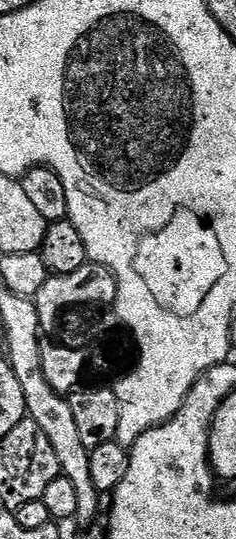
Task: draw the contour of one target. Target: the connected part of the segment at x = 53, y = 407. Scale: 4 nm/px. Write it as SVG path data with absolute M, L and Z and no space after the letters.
M23 379L21 393L25 393L25 405L30 419L37 421L37 425L49 437L53 444L53 450L57 453L62 474L73 481L73 486L77 492L77 513L75 519L78 522L91 523L99 515L99 498L101 492L93 483L93 476L90 472L91 452L81 441L81 432L77 429L77 420L73 417L71 400L67 395L59 395L49 385L46 379Z

